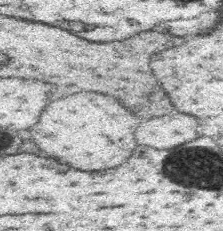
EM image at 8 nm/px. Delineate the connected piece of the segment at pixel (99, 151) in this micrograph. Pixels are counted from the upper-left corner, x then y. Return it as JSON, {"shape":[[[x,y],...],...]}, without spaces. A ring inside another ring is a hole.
{"shape":[[[81,92],[53,100],[43,108],[39,122],[33,126],[33,144],[41,150],[41,156],[53,158],[59,164],[69,164],[81,172],[99,172],[117,168],[129,160],[131,152],[137,148],[135,128],[135,116],[115,98]]]}

